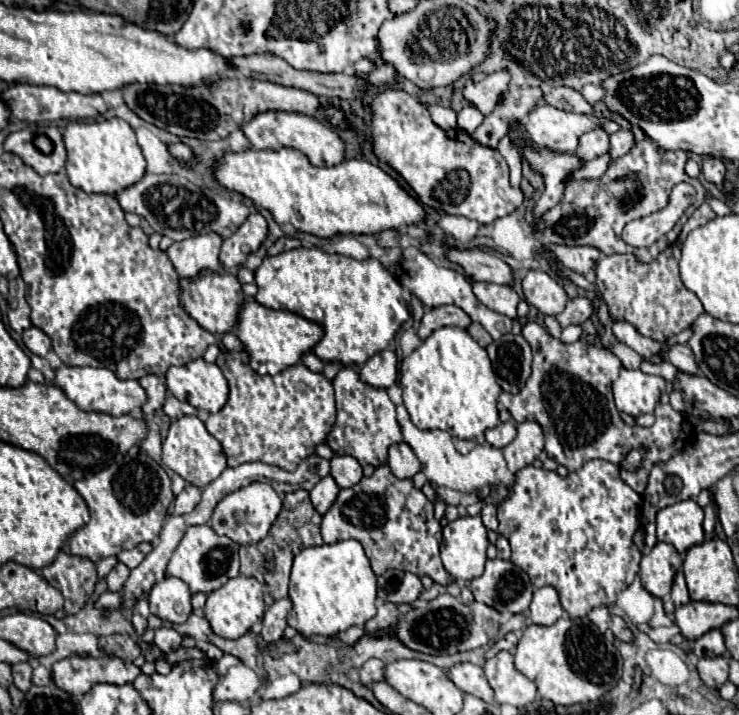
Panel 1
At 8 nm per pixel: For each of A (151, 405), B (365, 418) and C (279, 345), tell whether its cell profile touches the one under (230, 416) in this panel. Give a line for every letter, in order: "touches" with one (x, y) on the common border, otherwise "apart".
A: apart
B: touches (336, 411)
C: touches (266, 373)

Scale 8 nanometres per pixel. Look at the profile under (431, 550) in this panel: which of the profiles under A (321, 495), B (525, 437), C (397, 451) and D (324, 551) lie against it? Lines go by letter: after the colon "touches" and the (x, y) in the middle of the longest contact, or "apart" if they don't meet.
A: touches (333, 502)
B: apart
C: touches (396, 475)
D: touches (363, 549)

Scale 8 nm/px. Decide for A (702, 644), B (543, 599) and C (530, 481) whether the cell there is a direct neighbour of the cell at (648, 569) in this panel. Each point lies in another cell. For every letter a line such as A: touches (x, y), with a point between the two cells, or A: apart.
A: apart
B: apart
C: touches (639, 563)

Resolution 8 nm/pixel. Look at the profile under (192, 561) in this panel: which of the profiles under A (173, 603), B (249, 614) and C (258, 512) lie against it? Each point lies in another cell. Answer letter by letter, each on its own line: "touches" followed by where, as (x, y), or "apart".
A: touches (182, 580)
B: touches (223, 584)
C: touches (224, 535)

